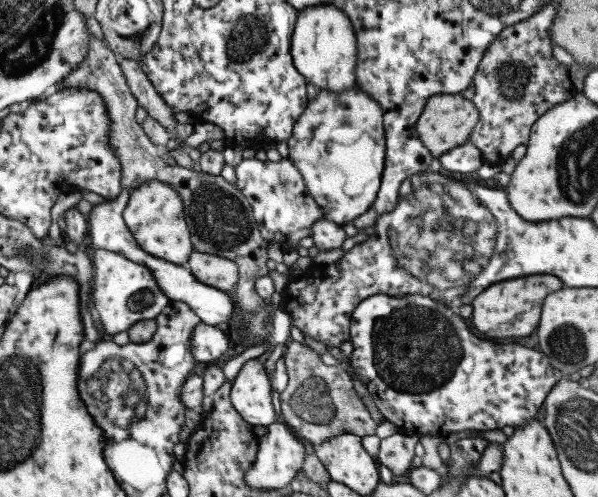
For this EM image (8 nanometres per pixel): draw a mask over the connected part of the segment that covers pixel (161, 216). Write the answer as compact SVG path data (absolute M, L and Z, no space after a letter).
M149 180L138 185L129 193L122 218L136 244L146 254L178 266L188 260L192 243L187 220L184 218L183 204L178 193L165 182Z

